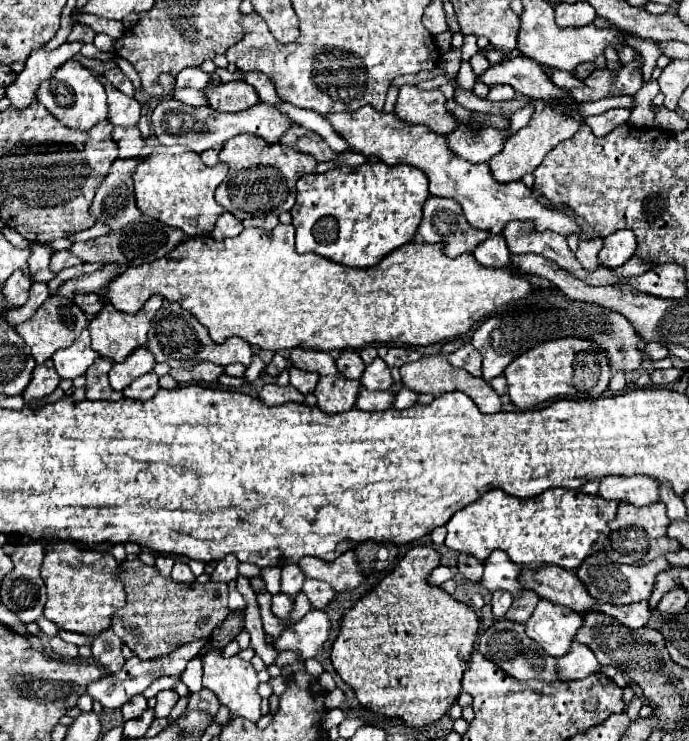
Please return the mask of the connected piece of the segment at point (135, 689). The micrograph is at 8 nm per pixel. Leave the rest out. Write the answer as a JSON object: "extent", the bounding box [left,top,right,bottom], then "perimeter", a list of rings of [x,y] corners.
{"extent":[86,639,206,709],"perimeter":[[[206,639],[194,641],[194,643],[186,643],[186,645],[178,647],[178,649],[174,649],[174,653],[170,653],[170,655],[158,657],[158,659],[150,659],[150,661],[142,661],[140,657],[134,655],[134,657],[126,659],[124,667],[122,667],[118,673],[106,675],[106,677],[90,683],[90,685],[86,687],[86,689],[88,689],[88,695],[90,695],[94,701],[100,701],[100,703],[104,705],[104,709],[118,709],[118,707],[122,707],[130,697],[142,693],[154,679],[158,679],[158,677],[162,677],[162,675],[180,675],[180,673],[186,669],[186,663],[202,651],[204,643],[206,643]]]}

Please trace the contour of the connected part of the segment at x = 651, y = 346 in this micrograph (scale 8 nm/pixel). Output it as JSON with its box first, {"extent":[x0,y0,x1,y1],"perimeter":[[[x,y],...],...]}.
{"extent":[644,343,668,361],"perimeter":[[[646,343],[644,353],[646,353],[652,361],[658,361],[658,359],[668,357],[668,349],[666,349],[666,347],[662,347],[660,343]]]}

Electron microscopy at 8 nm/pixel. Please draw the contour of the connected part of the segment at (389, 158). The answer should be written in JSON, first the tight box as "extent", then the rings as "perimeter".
{"extent":[326,105,582,239],"perimeter":[[[370,105],[364,109],[358,109],[354,113],[330,113],[326,117],[328,123],[334,127],[334,131],[348,143],[348,147],[356,153],[362,155],[374,155],[386,165],[414,165],[420,171],[426,173],[430,181],[430,195],[434,197],[448,197],[454,199],[462,205],[466,219],[470,225],[478,229],[486,229],[490,233],[502,233],[504,225],[508,221],[534,221],[536,231],[554,231],[560,235],[566,233],[578,233],[580,239],[582,235],[580,227],[562,211],[548,209],[542,203],[538,203],[536,195],[532,189],[528,189],[522,181],[512,181],[512,183],[498,183],[494,181],[488,163],[468,163],[466,159],[456,157],[448,147],[444,137],[438,133],[432,133],[426,127],[420,125],[406,125],[400,119],[396,119],[394,113],[384,113],[384,111],[374,111]]]}

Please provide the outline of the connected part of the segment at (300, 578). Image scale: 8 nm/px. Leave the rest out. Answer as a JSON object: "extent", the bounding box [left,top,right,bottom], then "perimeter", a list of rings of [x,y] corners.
{"extent":[280,565,304,599],"perimeter":[[[284,565],[282,567],[282,585],[280,591],[284,595],[290,595],[296,599],[296,595],[302,591],[302,583],[304,583],[304,573],[296,567],[296,565]]]}

